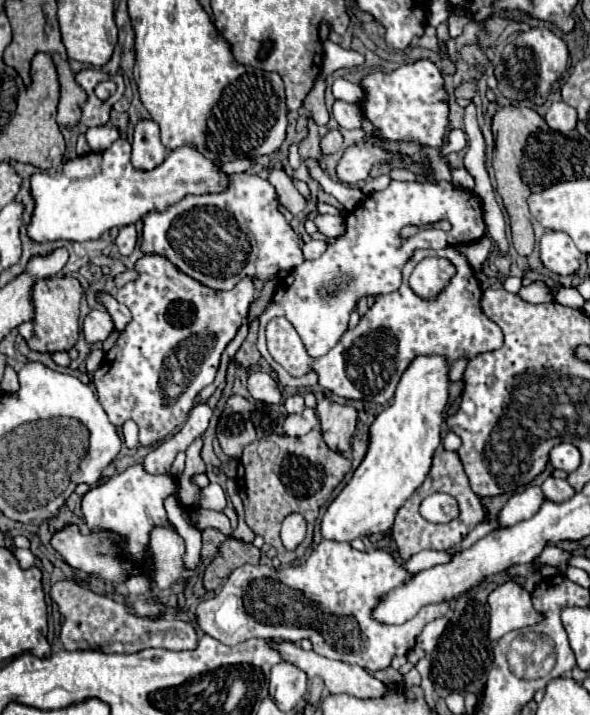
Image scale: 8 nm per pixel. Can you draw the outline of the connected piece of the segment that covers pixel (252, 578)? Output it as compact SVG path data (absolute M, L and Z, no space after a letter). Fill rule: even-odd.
M323 540L303 566L273 568L247 564L237 568L219 594L197 606L195 618L205 634L225 646L235 646L249 638L299 642L307 636L313 642L313 650L325 658L369 670L385 670L391 666L393 656L407 654L415 646L425 624L449 612L449 604L441 602L423 606L413 620L401 626L375 622L371 618L373 592L389 592L409 576L403 564L385 550L359 552L347 542Z

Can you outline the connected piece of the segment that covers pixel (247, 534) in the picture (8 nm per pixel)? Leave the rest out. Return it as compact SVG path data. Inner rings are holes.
M237 508L237 514L239 514L239 526L235 528L233 536L235 536L237 540L243 540L243 542L253 542L255 534L253 534L253 530L251 530L251 528L245 524L245 520L243 520L243 508Z

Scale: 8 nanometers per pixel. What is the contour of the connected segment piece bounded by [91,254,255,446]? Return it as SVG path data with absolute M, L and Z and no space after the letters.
M155 254L139 258L135 270L139 272L139 278L125 284L117 292L117 300L131 310L133 320L121 332L117 344L105 354L105 360L93 372L91 382L111 424L119 428L127 420L137 422L139 444L151 446L163 440L163 436L175 430L175 426L185 422L187 414L195 406L197 394L213 382L221 352L237 334L243 318L249 312L249 304L255 300L255 286L251 278L245 278L229 292L215 292L179 272L167 258Z

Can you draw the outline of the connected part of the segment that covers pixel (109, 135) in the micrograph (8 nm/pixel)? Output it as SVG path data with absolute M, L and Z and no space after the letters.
M100 126L89 128L85 137L91 151L100 152L109 148L120 137L120 133L115 128Z

